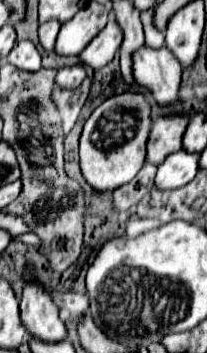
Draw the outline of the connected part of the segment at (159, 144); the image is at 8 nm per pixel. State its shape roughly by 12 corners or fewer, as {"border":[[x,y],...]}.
{"border":[[184,114],[160,116],[152,124],[148,162],[182,148]]}

